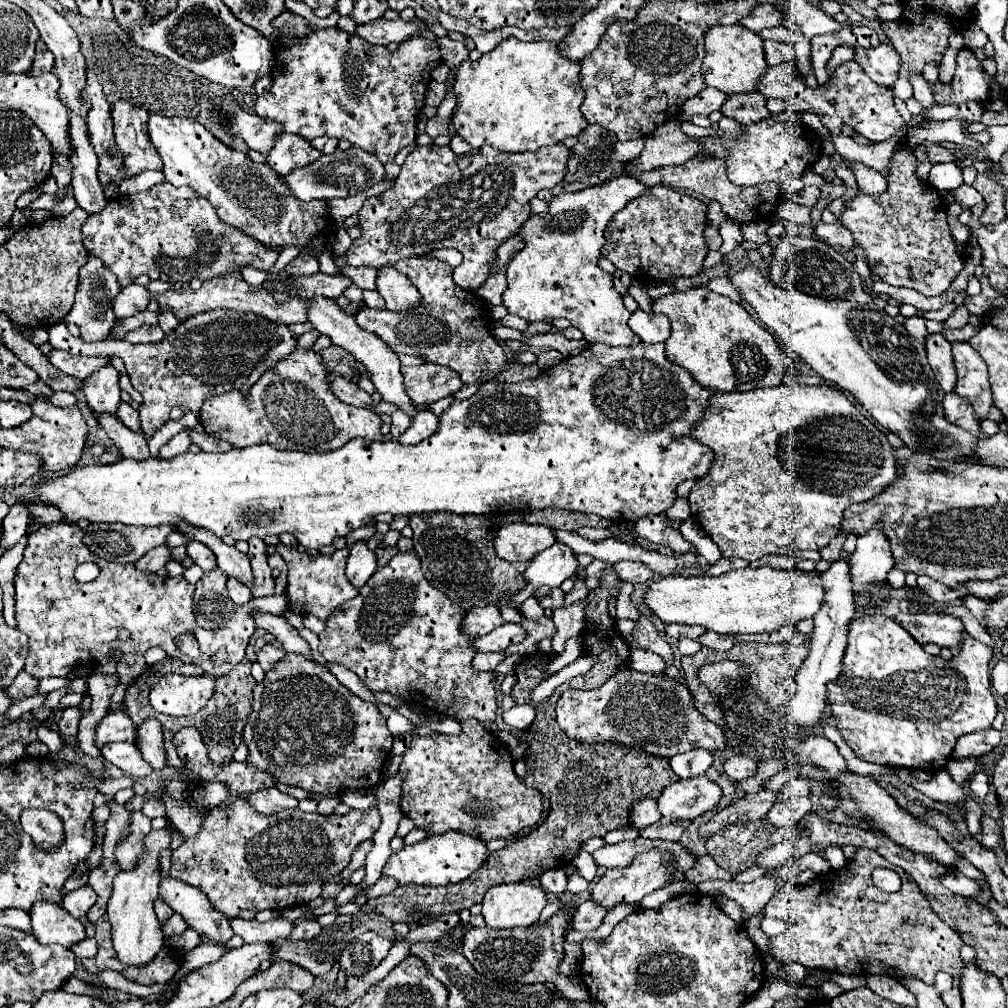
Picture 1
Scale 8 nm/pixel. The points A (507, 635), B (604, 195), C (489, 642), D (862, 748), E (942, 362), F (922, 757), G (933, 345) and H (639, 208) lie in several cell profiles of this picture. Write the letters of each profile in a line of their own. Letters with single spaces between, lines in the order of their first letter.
A C
B
D F
E G
H

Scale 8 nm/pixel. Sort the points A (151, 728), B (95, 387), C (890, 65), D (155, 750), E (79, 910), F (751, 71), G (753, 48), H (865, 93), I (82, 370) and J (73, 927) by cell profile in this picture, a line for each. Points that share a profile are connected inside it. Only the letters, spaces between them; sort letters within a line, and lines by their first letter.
A D
B
C
E
F G
H
I
J

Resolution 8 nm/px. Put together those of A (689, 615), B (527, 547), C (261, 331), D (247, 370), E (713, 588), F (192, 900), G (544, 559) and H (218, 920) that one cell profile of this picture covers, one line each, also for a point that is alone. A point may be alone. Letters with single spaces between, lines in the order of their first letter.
A E
B
C D
F H
G

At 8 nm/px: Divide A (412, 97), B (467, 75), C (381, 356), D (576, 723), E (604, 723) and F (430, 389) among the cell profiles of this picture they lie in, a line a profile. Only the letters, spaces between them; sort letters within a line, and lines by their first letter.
A
B
C
D E
F

